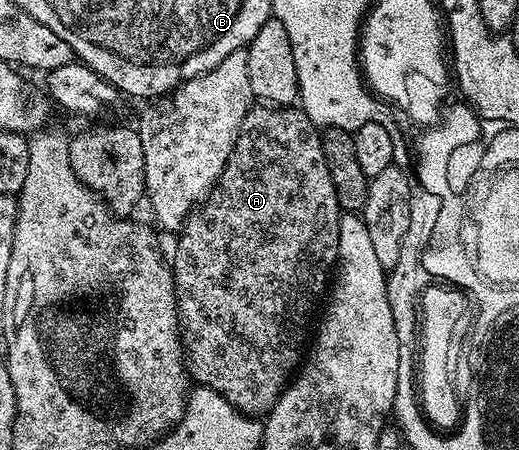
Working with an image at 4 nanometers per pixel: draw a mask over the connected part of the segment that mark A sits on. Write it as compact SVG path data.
M255 108L251 113L245 116L245 120L239 129L239 135L235 141L233 152L229 156L229 160L225 164L225 168L221 172L218 182L216 182L211 193L208 194L204 202L196 209L191 211L183 224L181 233L178 235L179 243L175 246L175 262L173 258L173 273L175 276L175 299L179 301L179 325L181 327L181 337L183 339L183 348L185 351L185 361L187 364L187 373L200 386L208 386L213 388L213 392L217 392L225 400L229 400L229 404L233 404L233 408L237 408L241 413L248 416L263 416L267 411L273 408L273 404L281 396L281 392L286 388L289 379L292 377L293 371L300 365L301 359L305 354L305 343L309 338L309 330L307 334L307 325L311 322L311 317L315 314L315 305L319 301L324 301L325 295L329 290L329 279L333 274L333 267L339 260L339 215L341 211L337 204L337 192L333 192L333 180L329 180L329 168L325 164L325 152L323 151L323 139L317 127L311 123L309 116L301 108Z

